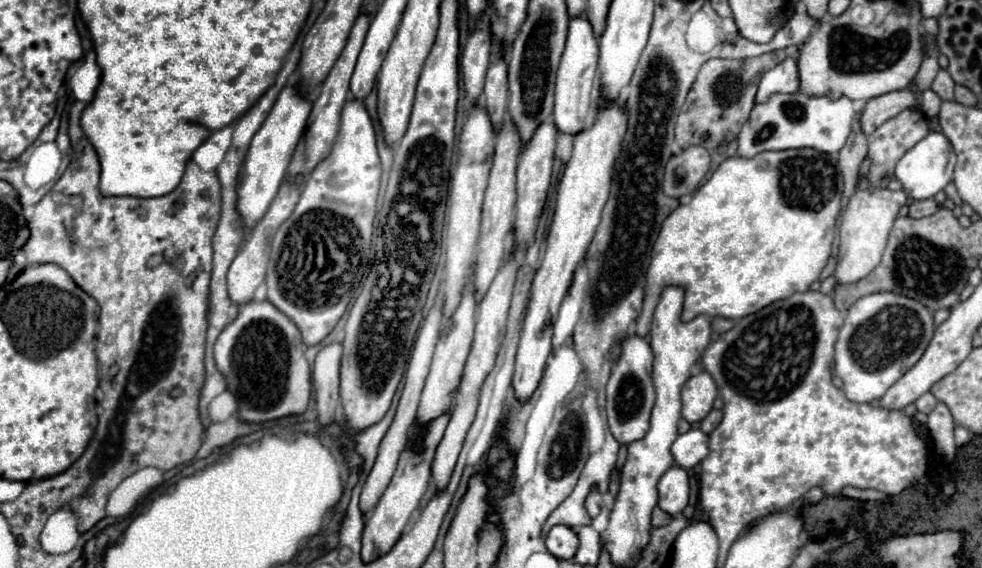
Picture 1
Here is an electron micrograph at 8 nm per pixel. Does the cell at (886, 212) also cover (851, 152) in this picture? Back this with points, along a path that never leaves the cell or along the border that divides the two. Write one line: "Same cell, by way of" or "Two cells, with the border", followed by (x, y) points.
Two cells, with the border (843, 207), (847, 206), (854, 193), (858, 190), (861, 179), (861, 166), (867, 158)

